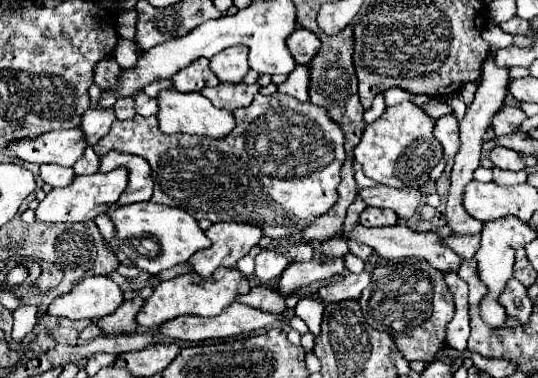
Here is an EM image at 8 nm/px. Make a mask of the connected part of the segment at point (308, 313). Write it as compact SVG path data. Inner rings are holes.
M304 297L299 300L297 307L295 307L295 315L301 317L307 323L309 331L315 337L319 333L319 325L322 323L324 310L325 306L320 300L312 297Z

